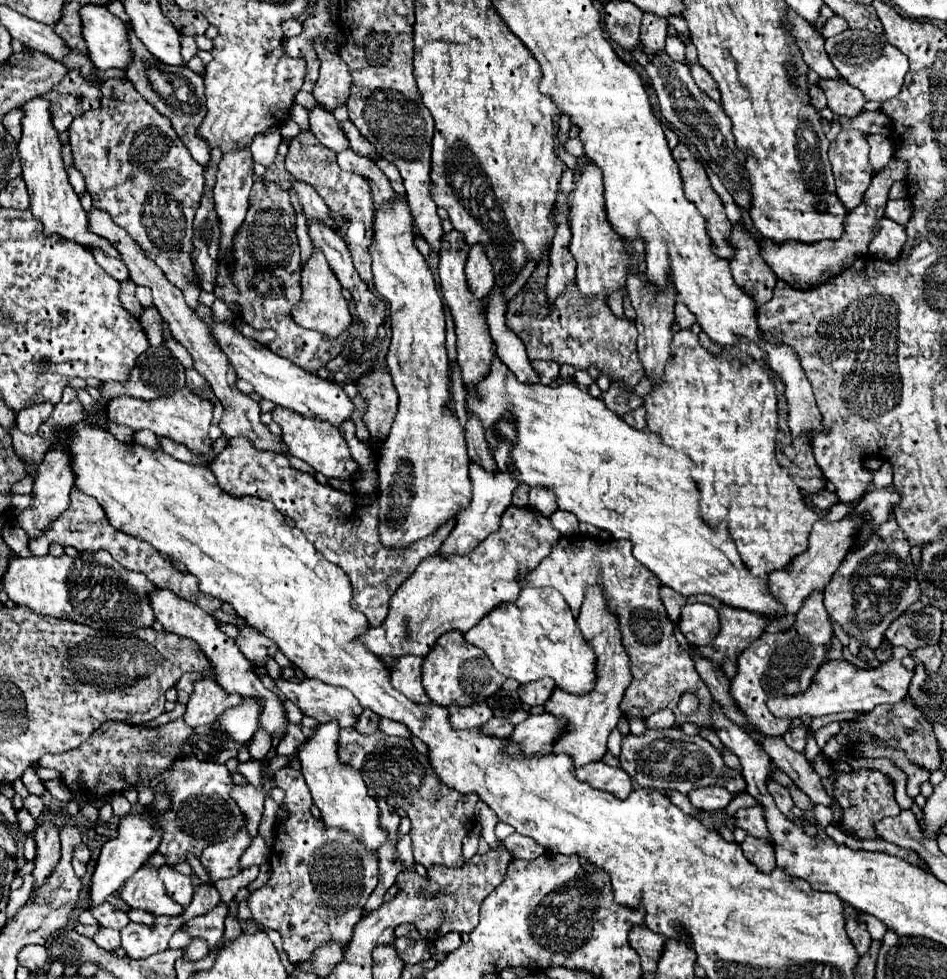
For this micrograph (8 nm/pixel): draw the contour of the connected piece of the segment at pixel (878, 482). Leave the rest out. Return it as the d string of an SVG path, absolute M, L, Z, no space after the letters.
M884 462L884 464L882 464L878 470L874 470L872 474L874 474L874 478L872 478L870 486L866 488L866 492L872 490L872 488L886 488L886 486L892 484L892 466L890 466L888 462Z

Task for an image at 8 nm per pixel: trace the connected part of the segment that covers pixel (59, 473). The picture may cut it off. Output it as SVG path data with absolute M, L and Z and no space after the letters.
M56 444L54 448L48 450L42 464L38 466L38 474L36 474L34 490L32 490L32 504L26 510L22 510L22 514L18 516L20 526L28 532L30 538L36 538L36 536L44 534L48 524L52 524L52 520L58 520L58 516L70 506L72 486L74 486L74 472L70 468L68 452L66 452L64 446Z

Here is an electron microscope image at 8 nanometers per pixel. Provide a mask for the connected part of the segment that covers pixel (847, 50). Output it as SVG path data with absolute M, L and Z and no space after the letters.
M846 30L838 36L826 38L826 54L840 76L844 76L850 86L858 88L866 100L886 102L900 94L904 76L908 72L908 58L898 48L894 48L884 34L880 36L868 30Z

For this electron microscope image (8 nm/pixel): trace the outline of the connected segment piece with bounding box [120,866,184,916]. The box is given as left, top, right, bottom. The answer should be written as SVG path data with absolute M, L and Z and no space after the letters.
M142 866L134 872L120 890L120 900L128 908L140 908L154 916L180 916L184 908L166 896L164 884L158 878L158 868Z

